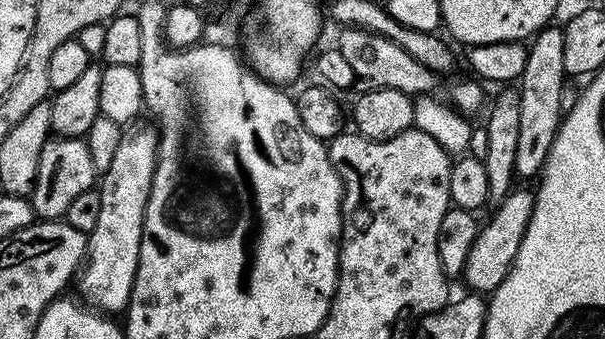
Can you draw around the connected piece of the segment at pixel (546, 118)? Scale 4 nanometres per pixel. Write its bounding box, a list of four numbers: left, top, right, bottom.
[515,25,567,178]

